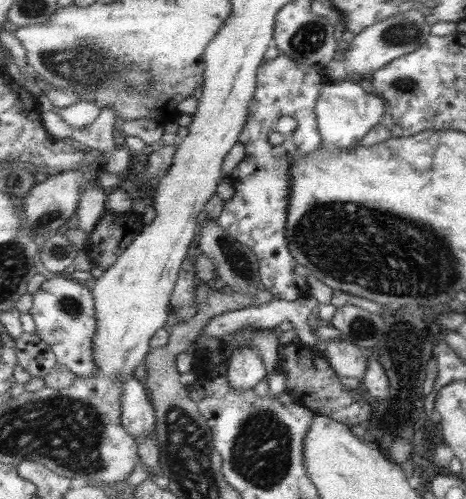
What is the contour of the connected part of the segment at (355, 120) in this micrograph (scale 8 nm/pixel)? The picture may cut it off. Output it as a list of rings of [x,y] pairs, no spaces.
[[[331,81],[317,101],[317,117],[320,123],[321,137],[328,146],[336,149],[353,149],[373,129],[379,126],[387,115],[389,100],[383,94],[369,93],[357,83]]]

